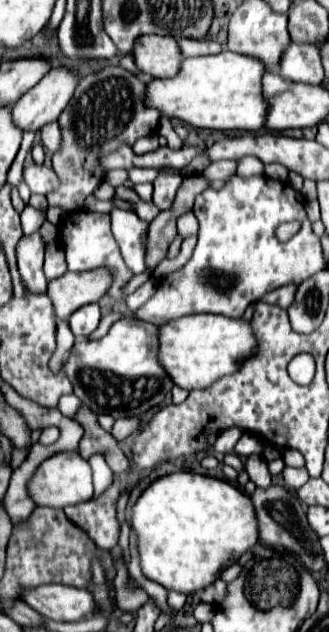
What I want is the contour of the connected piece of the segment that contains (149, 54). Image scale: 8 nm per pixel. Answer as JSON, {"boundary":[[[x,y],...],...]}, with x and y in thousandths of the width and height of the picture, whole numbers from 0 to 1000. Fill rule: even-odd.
{"boundary":[[[447,54],[410,66],[410,101],[429,114],[465,123],[526,123],[556,98],[544,70],[526,57]]]}

